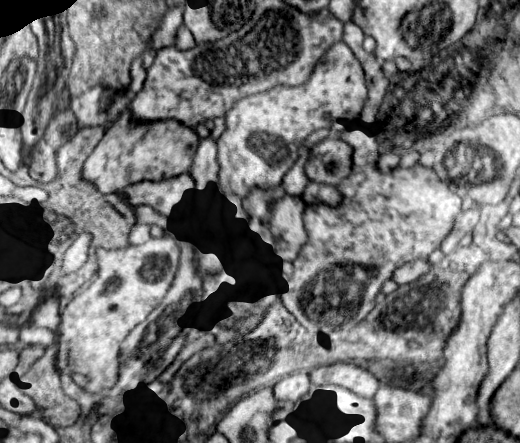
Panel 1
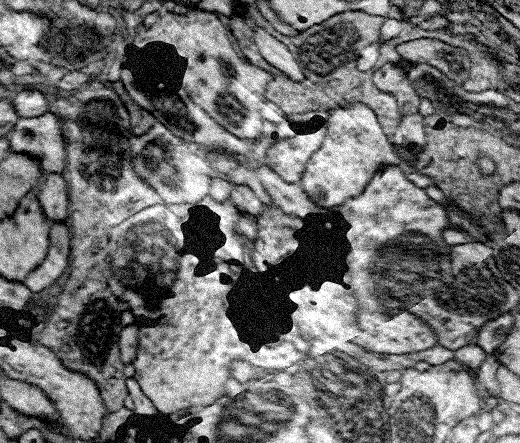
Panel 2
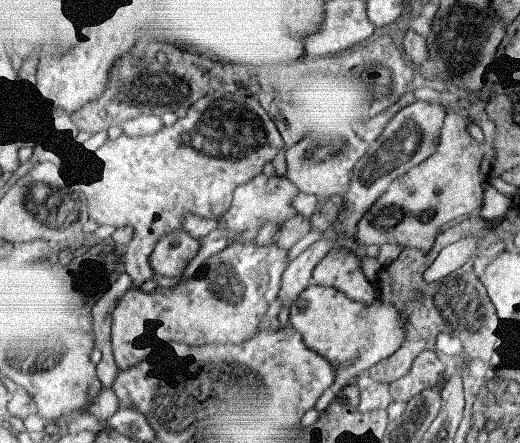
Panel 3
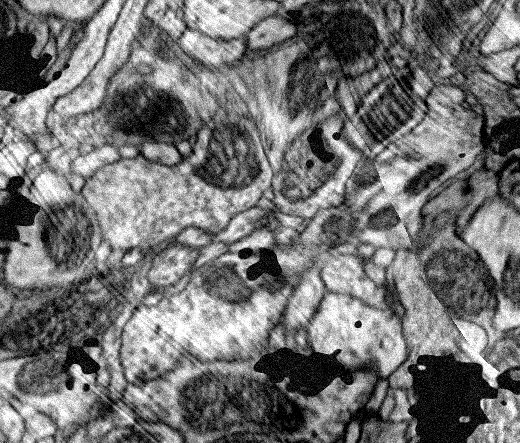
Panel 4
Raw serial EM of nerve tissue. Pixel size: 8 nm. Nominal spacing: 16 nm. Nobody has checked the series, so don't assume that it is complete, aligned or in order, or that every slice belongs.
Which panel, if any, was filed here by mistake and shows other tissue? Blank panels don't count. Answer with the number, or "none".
none

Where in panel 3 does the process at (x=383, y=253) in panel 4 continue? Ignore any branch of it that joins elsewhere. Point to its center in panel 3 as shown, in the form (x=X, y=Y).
(x=388, y=253)

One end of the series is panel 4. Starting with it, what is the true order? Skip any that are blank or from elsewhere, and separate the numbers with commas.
4, 1, 2, 3

